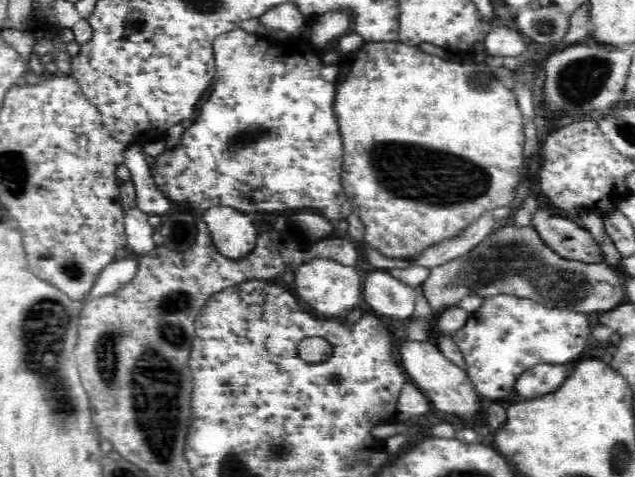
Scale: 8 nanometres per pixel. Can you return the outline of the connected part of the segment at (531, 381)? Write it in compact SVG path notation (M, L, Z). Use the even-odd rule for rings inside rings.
M541 363L522 374L517 379L515 389L519 396L535 398L553 392L565 382L567 376L568 370L563 364Z

